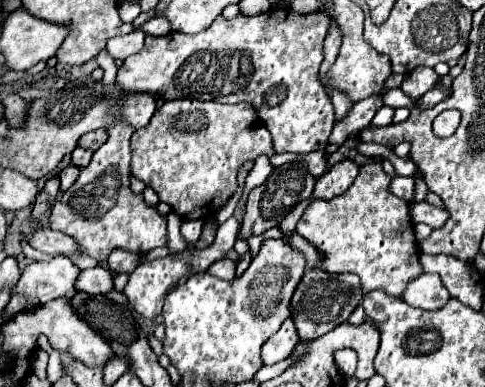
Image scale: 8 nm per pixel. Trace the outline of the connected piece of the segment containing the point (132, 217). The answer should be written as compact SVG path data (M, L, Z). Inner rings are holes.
M111 112L113 124L105 126L107 142L93 152L91 164L81 170L77 182L61 194L59 202L51 208L49 224L53 230L73 236L85 254L95 260L107 260L113 248L125 248L131 252L147 254L149 250L165 244L167 218L149 208L143 196L135 196L129 188L129 138L131 128L121 118L121 112Z

